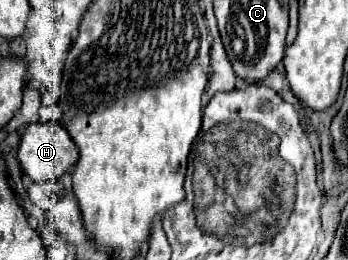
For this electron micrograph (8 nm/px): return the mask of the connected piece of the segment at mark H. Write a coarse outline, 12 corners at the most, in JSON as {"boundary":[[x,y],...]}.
{"boundary":[[56,120],[26,124],[18,162],[34,182],[74,168],[78,148]]}

